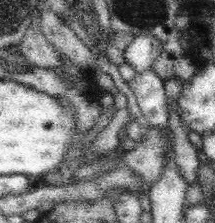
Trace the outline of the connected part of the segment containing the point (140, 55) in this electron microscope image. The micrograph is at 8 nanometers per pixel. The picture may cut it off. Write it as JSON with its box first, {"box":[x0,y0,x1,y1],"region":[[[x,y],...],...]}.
{"box":[124,34,162,73],"region":[[[150,34],[136,35],[127,46],[124,58],[138,73],[144,73],[160,61],[162,54],[162,42]]]}

